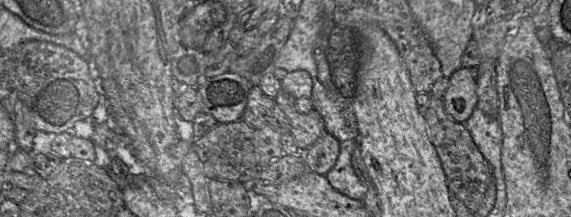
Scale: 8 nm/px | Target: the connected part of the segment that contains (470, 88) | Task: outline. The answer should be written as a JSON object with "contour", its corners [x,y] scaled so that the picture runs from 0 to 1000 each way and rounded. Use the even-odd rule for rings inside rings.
{"contour":[[[806,309],[786,355],[786,396],[774,452],[786,539],[813,571],[835,493],[832,323]]]}

